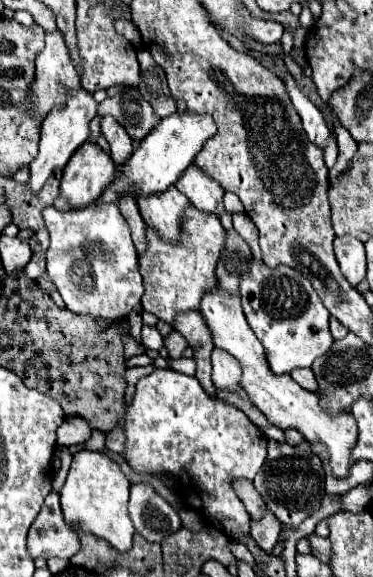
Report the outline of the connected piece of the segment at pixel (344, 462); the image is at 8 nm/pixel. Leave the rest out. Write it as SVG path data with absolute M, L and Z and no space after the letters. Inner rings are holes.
M209 290L201 298L199 312L203 314L203 320L207 322L207 328L211 330L213 344L217 348L227 350L231 356L235 356L241 364L241 388L249 394L251 402L265 414L265 418L279 426L281 430L287 428L297 428L307 442L323 442L329 450L329 466L337 478L345 478L353 466L351 462L351 450L357 442L357 422L351 414L343 414L337 418L331 418L327 412L319 408L317 394L303 390L289 374L285 376L275 376L271 374L263 346L255 338L253 330L247 326L247 320L243 316L239 298L235 294L223 294L223 290Z

